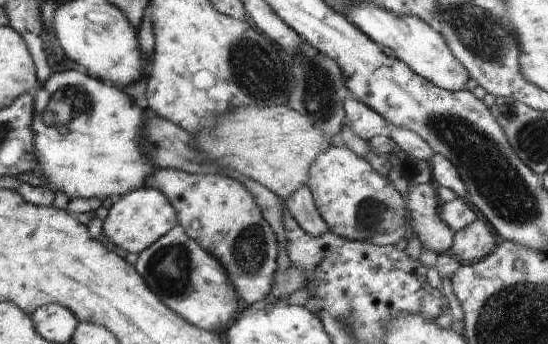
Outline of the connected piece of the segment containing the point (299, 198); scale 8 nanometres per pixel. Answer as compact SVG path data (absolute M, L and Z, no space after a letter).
M303 184L299 190L295 190L283 202L303 232L313 237L320 237L329 231L329 225L323 220L315 206L308 184Z

